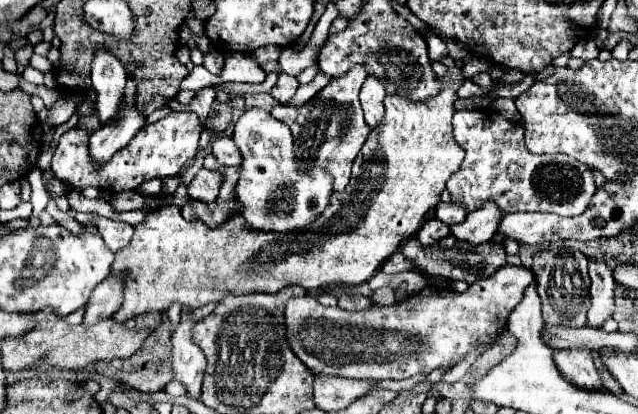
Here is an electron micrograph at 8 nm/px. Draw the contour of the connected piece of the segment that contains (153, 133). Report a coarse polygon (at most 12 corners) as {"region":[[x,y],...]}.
{"region":[[196,113],[146,125],[106,165],[88,133],[58,139],[50,167],[70,189],[110,193],[180,173],[198,151]]}

